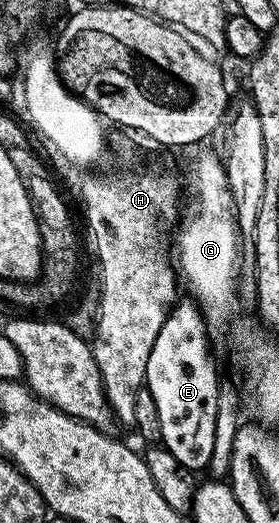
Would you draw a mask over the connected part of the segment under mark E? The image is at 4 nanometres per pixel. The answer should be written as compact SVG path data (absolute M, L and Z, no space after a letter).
M177 302L169 311L154 349L150 349L144 381L146 390L154 397L154 405L158 405L162 445L182 465L200 473L209 466L214 453L215 414L222 375L216 372L216 359L208 348L205 312L195 302L187 302Z

